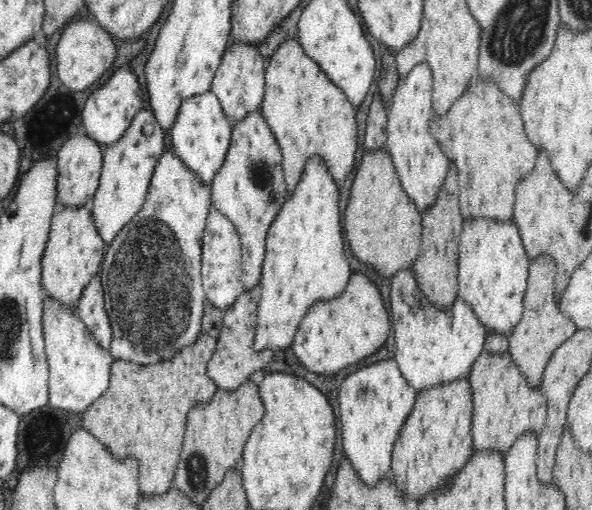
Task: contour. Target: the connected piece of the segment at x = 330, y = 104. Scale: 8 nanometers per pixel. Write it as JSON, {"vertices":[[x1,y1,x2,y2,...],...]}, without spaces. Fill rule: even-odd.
{"vertices":[[297,37,285,40,267,63,260,111,279,144,288,193,295,191,303,167,313,155,320,155,335,183,345,181,353,173,357,153,356,108,304,52]]}

